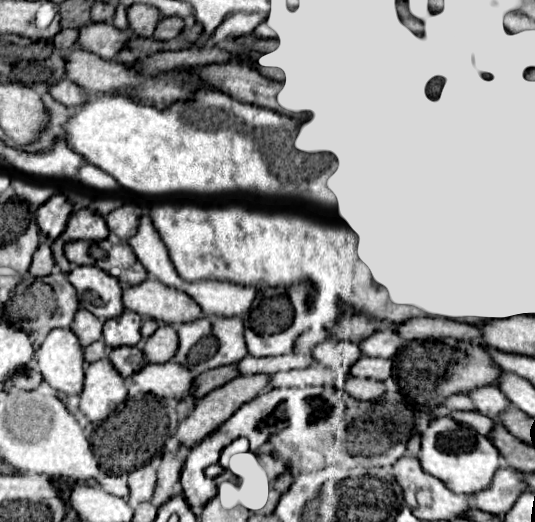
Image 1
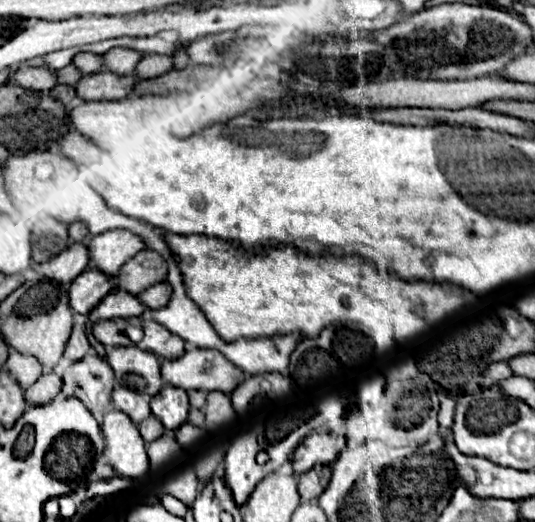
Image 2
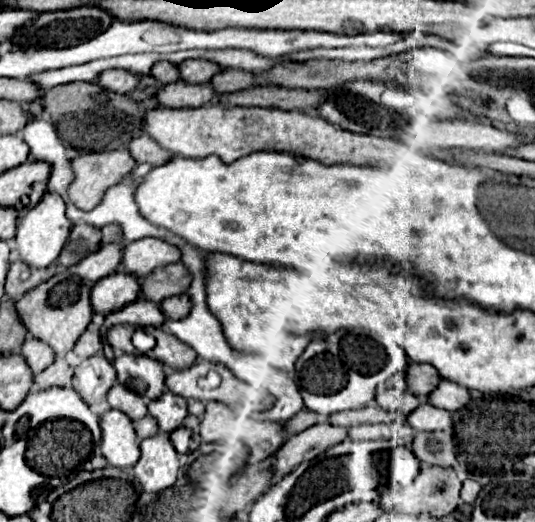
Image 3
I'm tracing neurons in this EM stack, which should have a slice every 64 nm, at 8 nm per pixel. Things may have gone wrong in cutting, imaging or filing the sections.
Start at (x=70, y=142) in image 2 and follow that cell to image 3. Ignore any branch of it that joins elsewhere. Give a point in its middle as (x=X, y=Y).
(x=144, y=151)

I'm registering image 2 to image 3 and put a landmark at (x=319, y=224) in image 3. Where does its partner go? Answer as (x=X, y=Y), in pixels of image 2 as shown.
(x=287, y=188)

